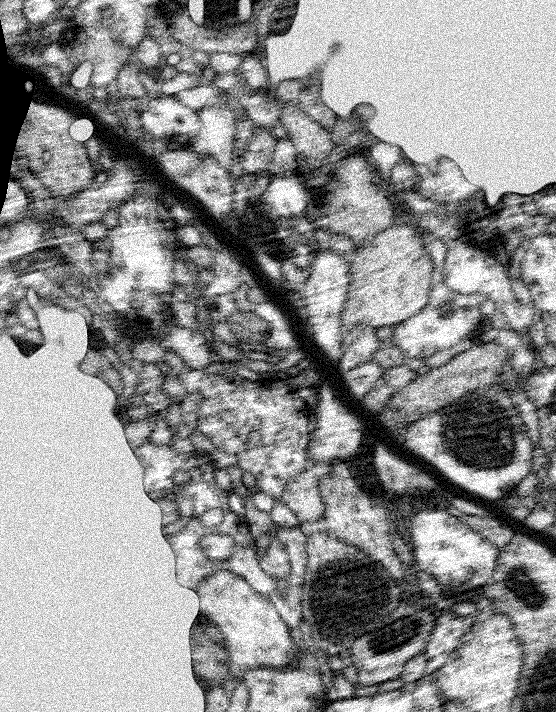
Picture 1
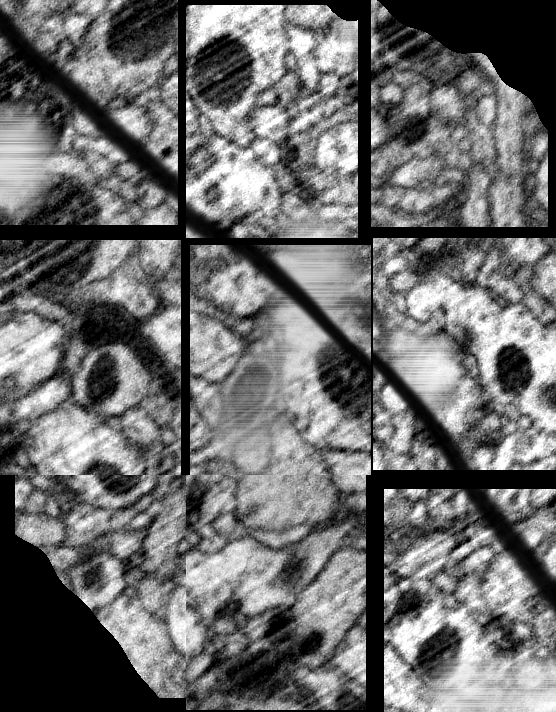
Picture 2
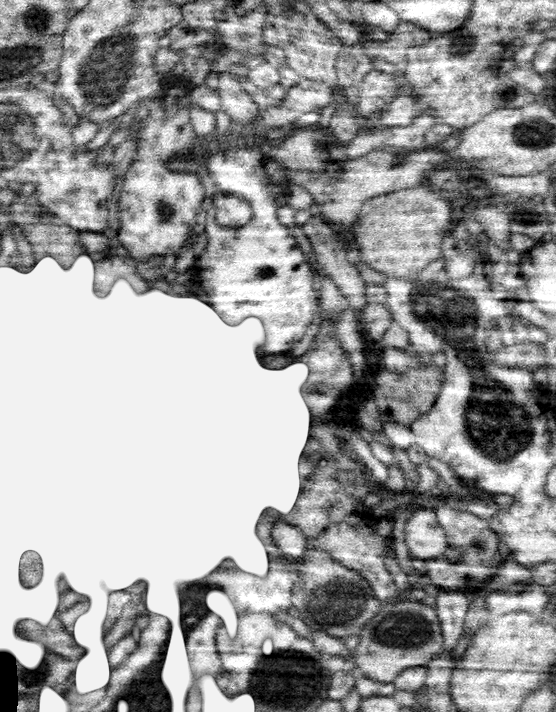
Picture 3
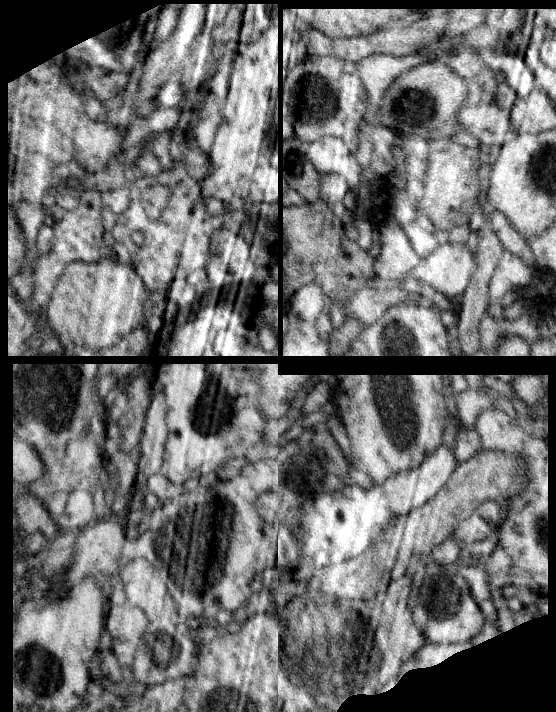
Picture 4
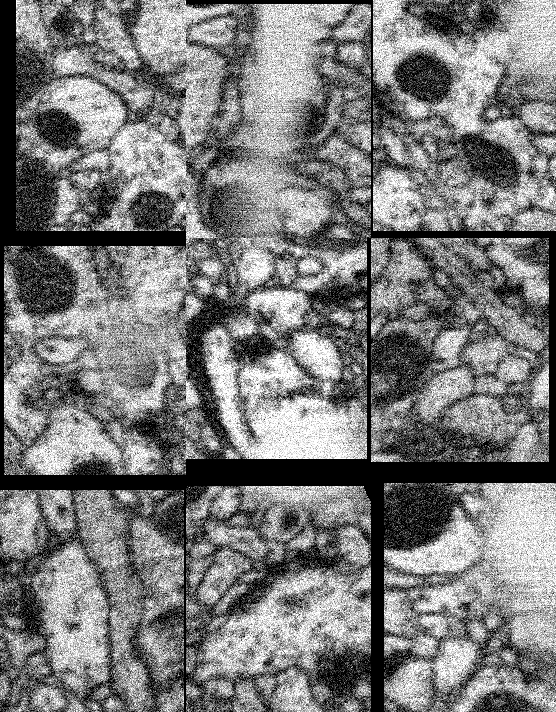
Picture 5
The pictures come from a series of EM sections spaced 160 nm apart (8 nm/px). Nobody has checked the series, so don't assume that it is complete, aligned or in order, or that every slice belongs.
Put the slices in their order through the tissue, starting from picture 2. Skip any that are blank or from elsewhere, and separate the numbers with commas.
2, 1, 3, 5, 4

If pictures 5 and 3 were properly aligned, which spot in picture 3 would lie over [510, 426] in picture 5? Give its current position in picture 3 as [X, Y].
[273, 27]

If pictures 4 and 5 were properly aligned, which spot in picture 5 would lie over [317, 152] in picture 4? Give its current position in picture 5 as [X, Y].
[291, 228]

